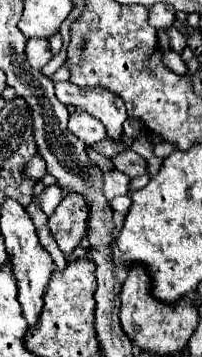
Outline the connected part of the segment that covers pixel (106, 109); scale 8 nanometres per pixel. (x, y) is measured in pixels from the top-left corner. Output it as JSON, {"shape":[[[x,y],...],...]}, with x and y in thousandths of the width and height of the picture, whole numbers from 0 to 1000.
{"shape":[[[282,227],[272,266],[312,294],[361,294],[371,305],[490,333],[530,356],[530,378],[550,389],[609,384],[609,339],[629,333],[629,311],[599,272],[540,261],[540,249],[381,249],[351,227]]]}

